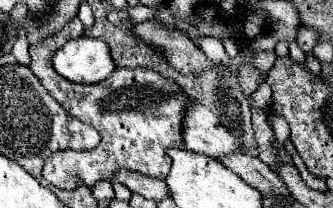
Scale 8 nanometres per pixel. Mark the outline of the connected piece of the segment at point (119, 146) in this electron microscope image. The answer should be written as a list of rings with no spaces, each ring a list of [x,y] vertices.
[[[75,16],[72,24],[56,32],[52,40],[44,40],[44,44],[36,44],[36,48],[30,50],[32,56],[30,68],[40,78],[42,86],[64,108],[68,108],[72,116],[84,120],[86,124],[92,124],[100,132],[102,142],[98,148],[92,150],[67,149],[52,154],[45,161],[42,176],[50,184],[62,190],[74,190],[78,182],[92,186],[98,180],[108,180],[118,170],[136,170],[146,176],[164,180],[172,164],[172,158],[166,152],[170,148],[184,148],[184,140],[182,140],[182,128],[186,116],[184,112],[194,100],[176,82],[164,78],[162,74],[150,68],[140,68],[140,66],[118,68],[116,72],[112,72],[112,76],[108,76],[104,82],[98,84],[74,84],[62,78],[52,66],[52,56],[68,40],[82,36],[84,29],[78,16]]]

